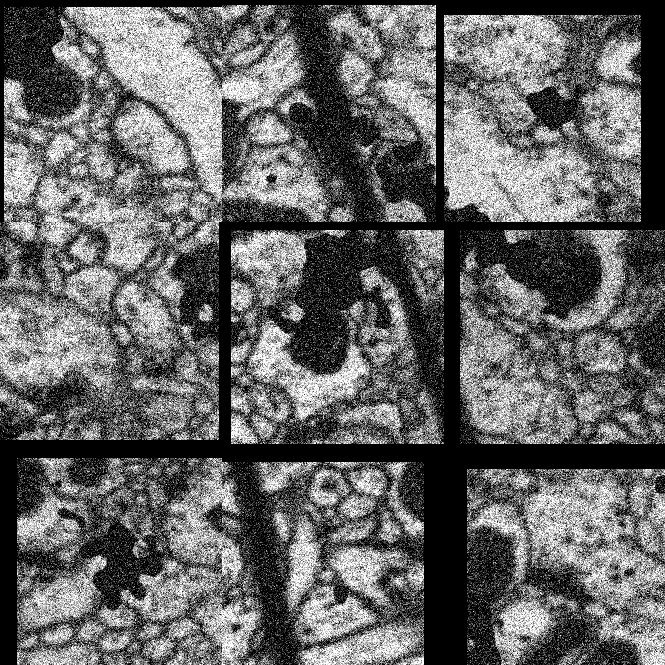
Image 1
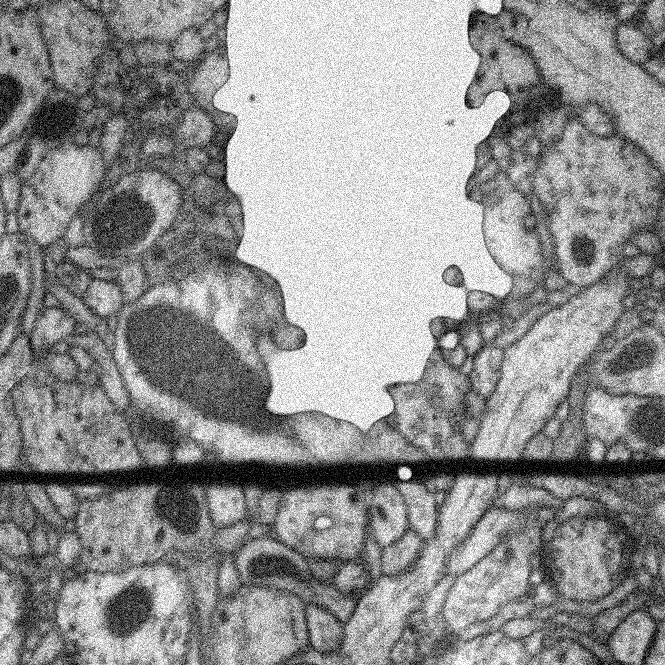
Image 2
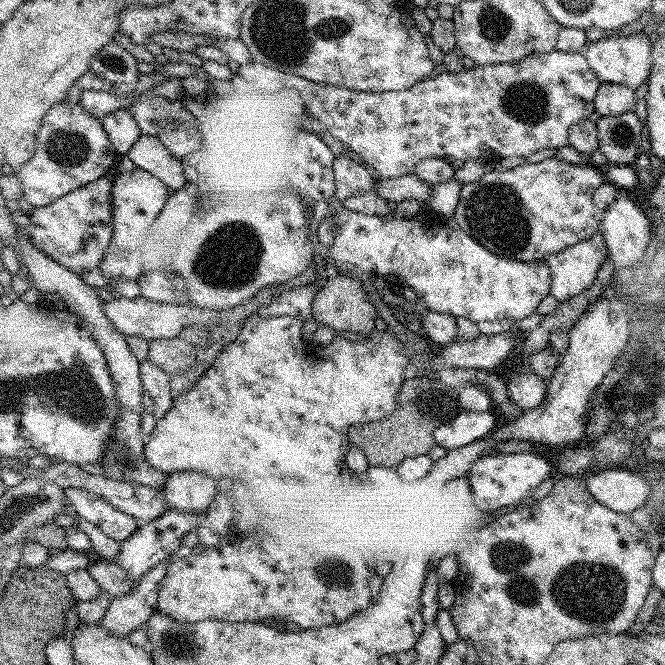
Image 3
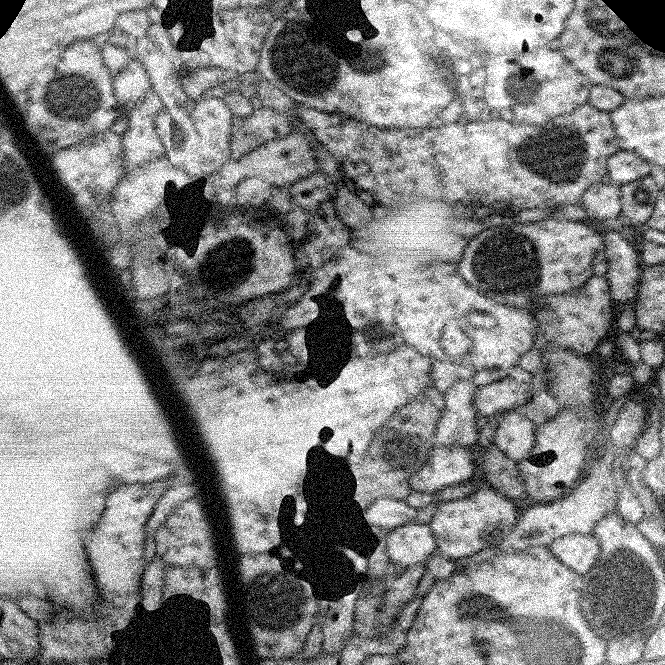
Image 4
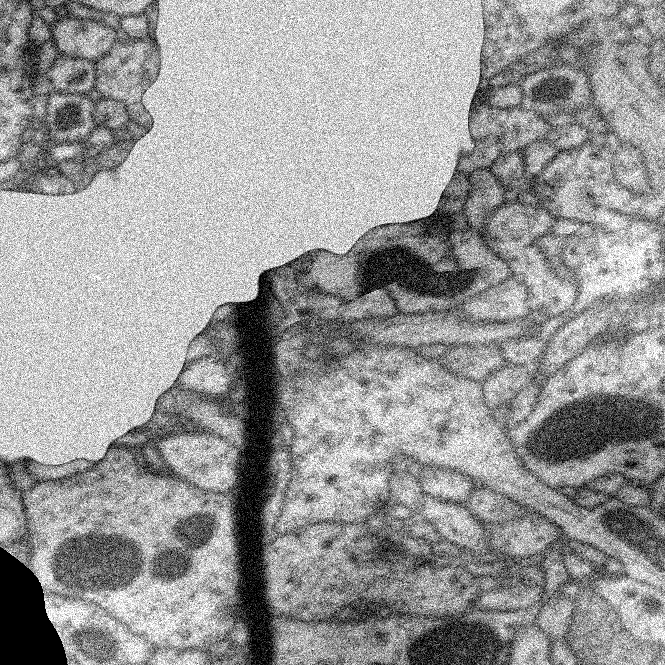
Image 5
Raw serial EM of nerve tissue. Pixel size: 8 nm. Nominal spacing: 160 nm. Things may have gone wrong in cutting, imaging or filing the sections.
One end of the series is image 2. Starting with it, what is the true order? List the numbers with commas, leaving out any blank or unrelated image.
2, 1, 4, 3, 5

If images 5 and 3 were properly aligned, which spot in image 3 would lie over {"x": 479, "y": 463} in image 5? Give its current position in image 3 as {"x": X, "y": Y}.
{"x": 172, "y": 454}

